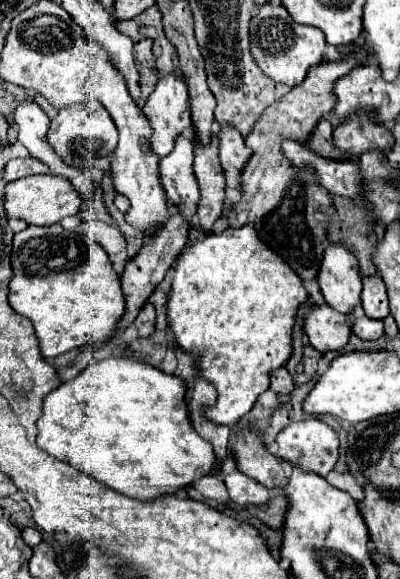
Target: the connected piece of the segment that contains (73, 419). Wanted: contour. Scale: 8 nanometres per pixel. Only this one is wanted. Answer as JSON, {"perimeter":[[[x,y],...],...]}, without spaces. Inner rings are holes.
{"perimeter":[[[104,359],[92,363],[78,373],[76,379],[64,381],[44,397],[44,413],[38,419],[40,449],[132,499],[152,501],[160,495],[174,495],[196,479],[210,475],[212,467],[216,467],[212,445],[204,441],[190,423],[184,395],[184,379],[168,375],[144,361]]]}

